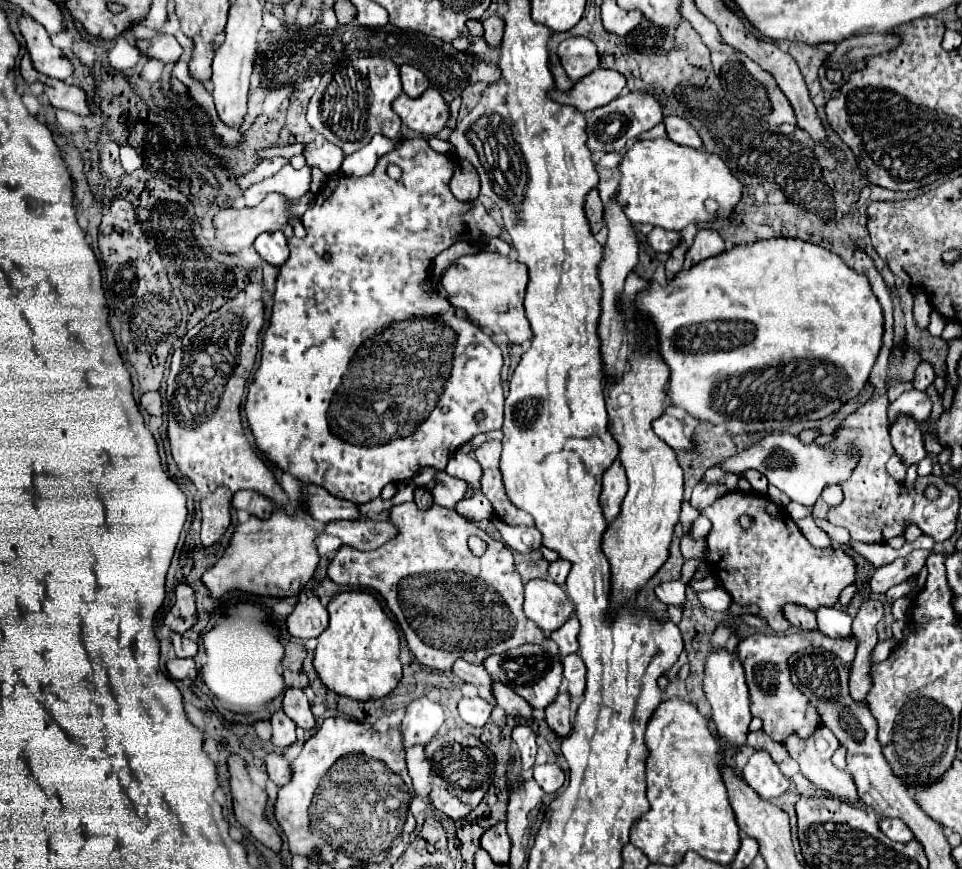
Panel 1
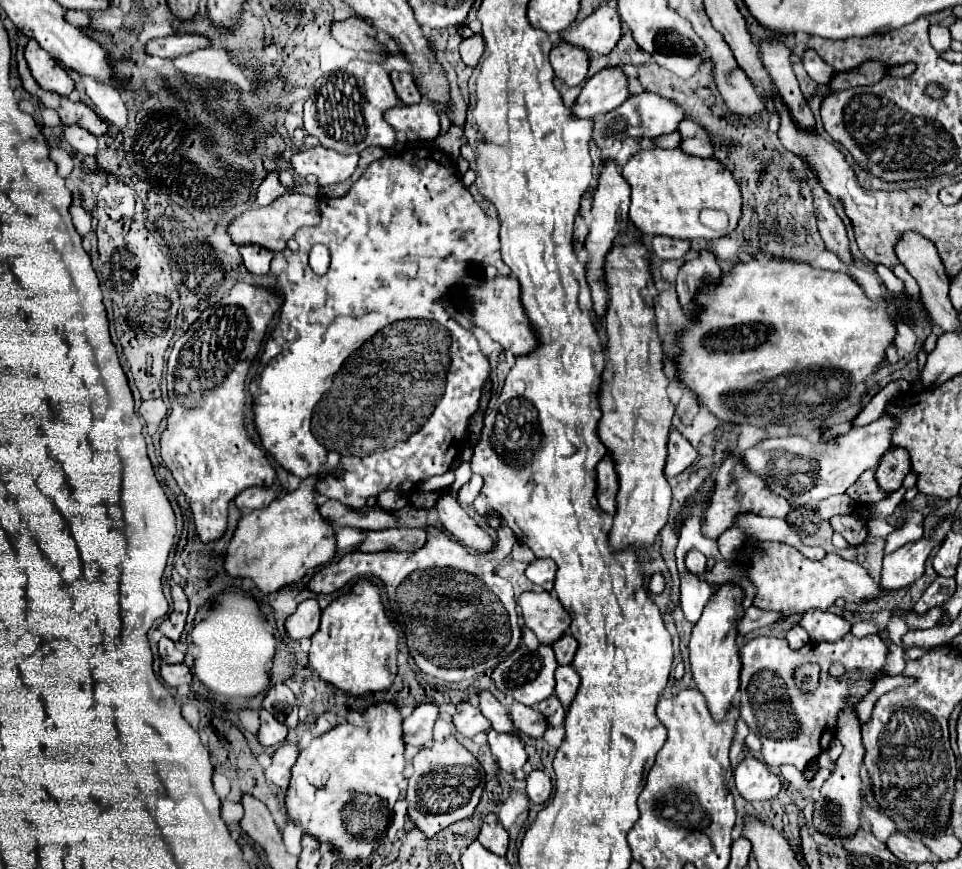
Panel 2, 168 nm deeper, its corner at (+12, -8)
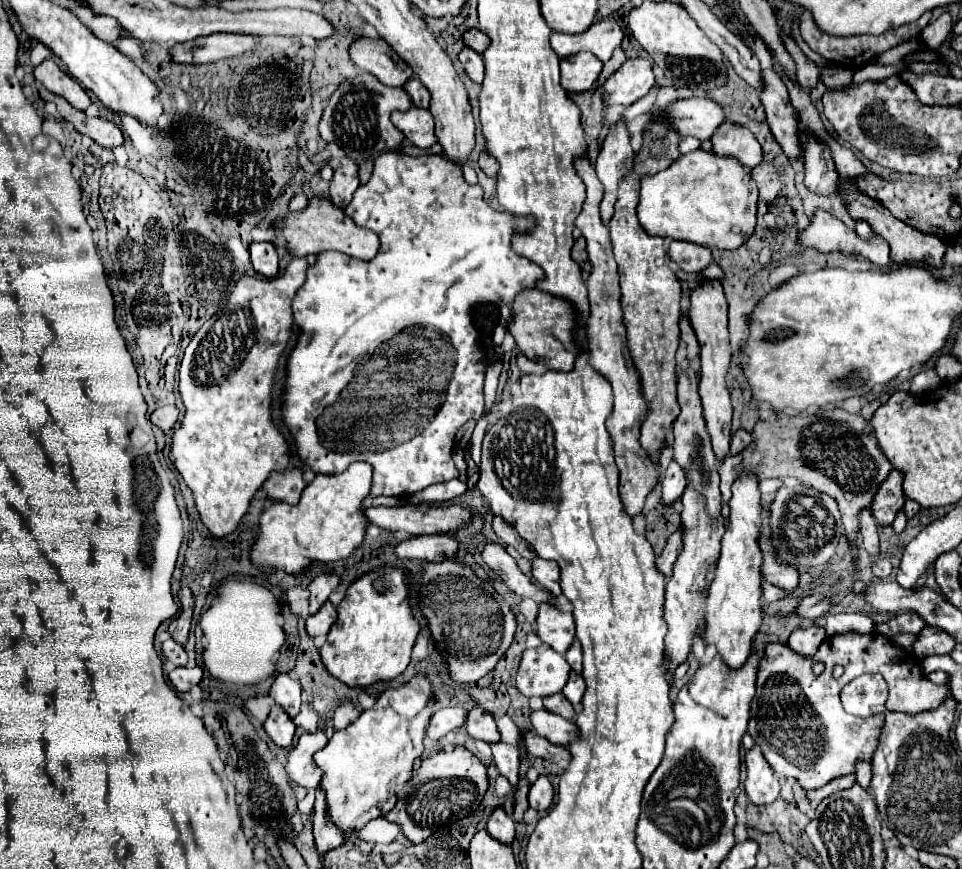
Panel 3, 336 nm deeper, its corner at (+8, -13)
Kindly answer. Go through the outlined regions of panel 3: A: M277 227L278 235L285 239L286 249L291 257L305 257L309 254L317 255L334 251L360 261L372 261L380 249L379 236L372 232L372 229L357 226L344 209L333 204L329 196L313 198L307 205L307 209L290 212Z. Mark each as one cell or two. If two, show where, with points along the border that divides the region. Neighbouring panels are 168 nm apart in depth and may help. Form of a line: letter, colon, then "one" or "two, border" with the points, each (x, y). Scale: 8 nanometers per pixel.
A: one

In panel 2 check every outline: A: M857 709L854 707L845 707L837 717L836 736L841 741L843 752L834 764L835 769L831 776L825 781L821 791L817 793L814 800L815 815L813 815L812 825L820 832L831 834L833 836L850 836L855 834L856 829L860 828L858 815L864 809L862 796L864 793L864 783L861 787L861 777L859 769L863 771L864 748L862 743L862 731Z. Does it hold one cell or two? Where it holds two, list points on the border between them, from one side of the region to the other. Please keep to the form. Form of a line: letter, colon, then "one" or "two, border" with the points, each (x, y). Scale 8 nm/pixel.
A: one

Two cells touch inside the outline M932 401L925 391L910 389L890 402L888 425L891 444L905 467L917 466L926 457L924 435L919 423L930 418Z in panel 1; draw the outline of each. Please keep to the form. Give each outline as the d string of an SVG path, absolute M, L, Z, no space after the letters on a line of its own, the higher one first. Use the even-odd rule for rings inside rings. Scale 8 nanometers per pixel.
M910 389L890 402L888 407L888 425L893 426L899 416L911 417L917 424L930 418L932 401L925 391Z
M899 416L890 426L891 444L905 467L917 466L926 457L924 435L911 417Z

